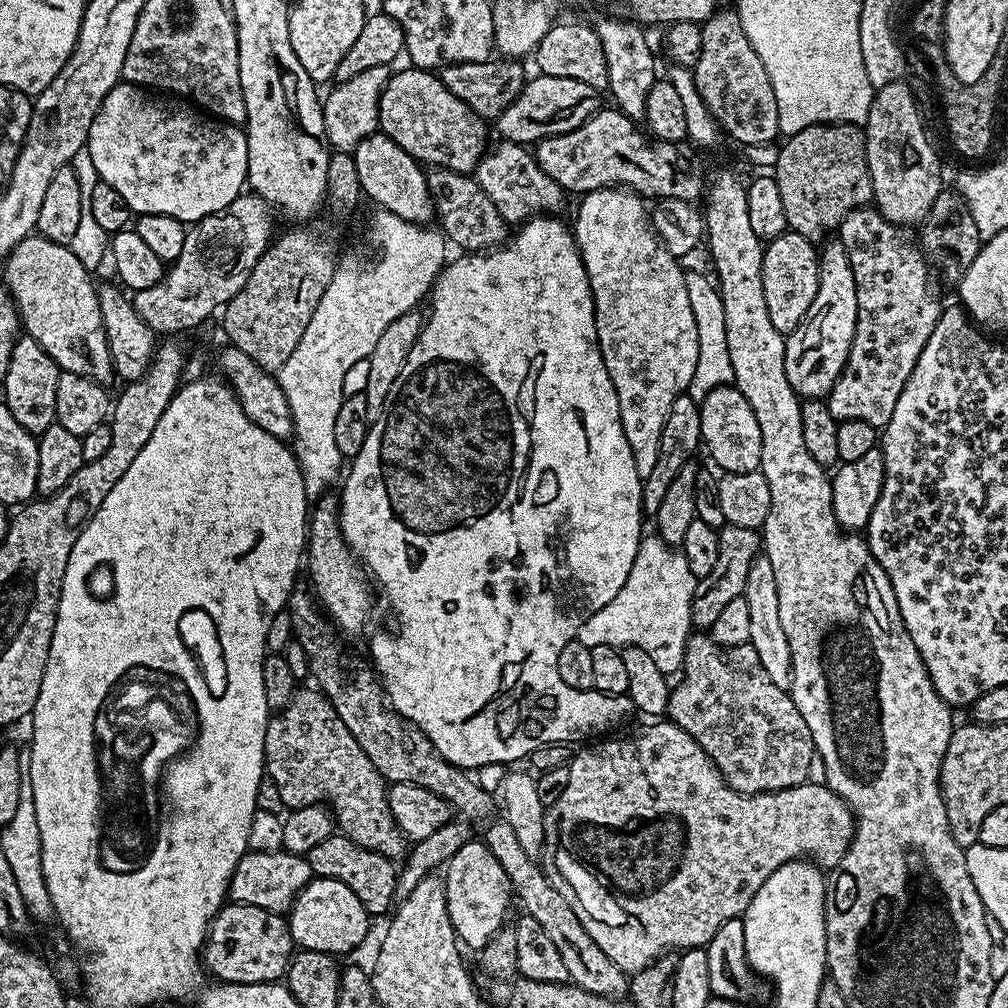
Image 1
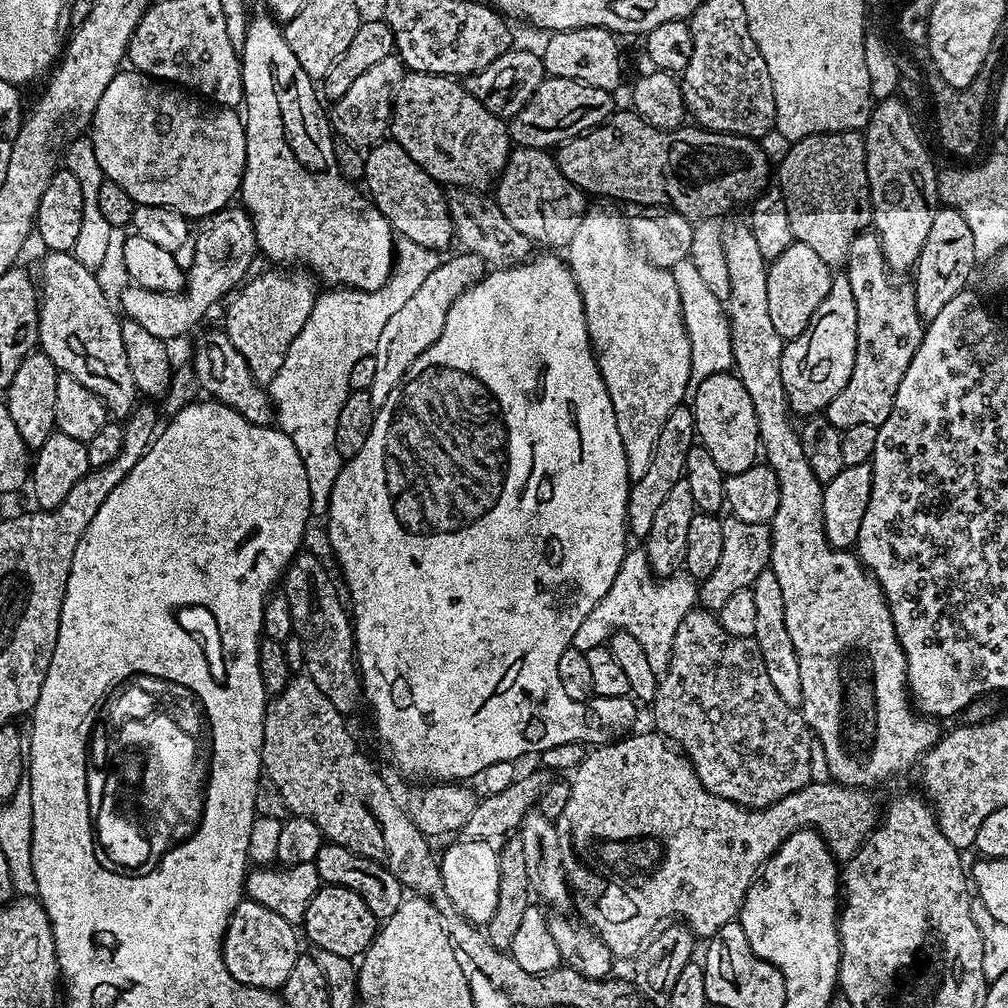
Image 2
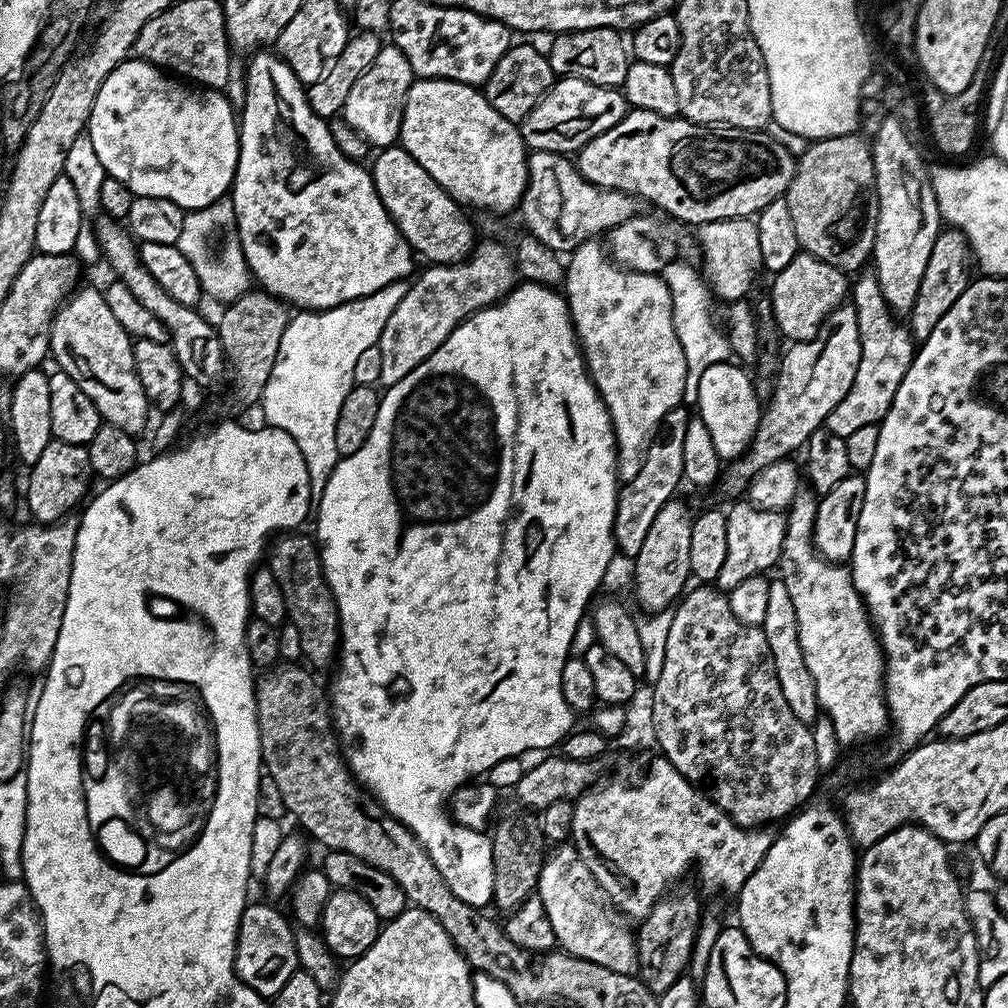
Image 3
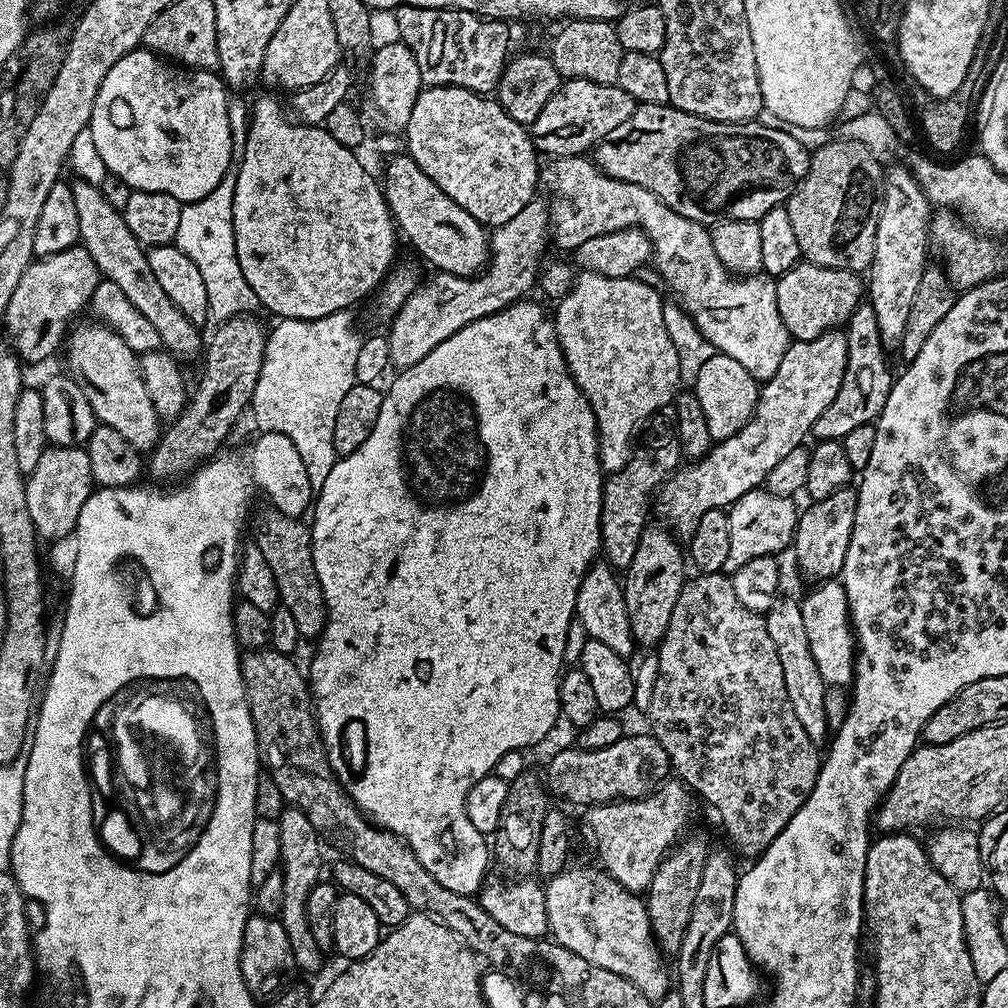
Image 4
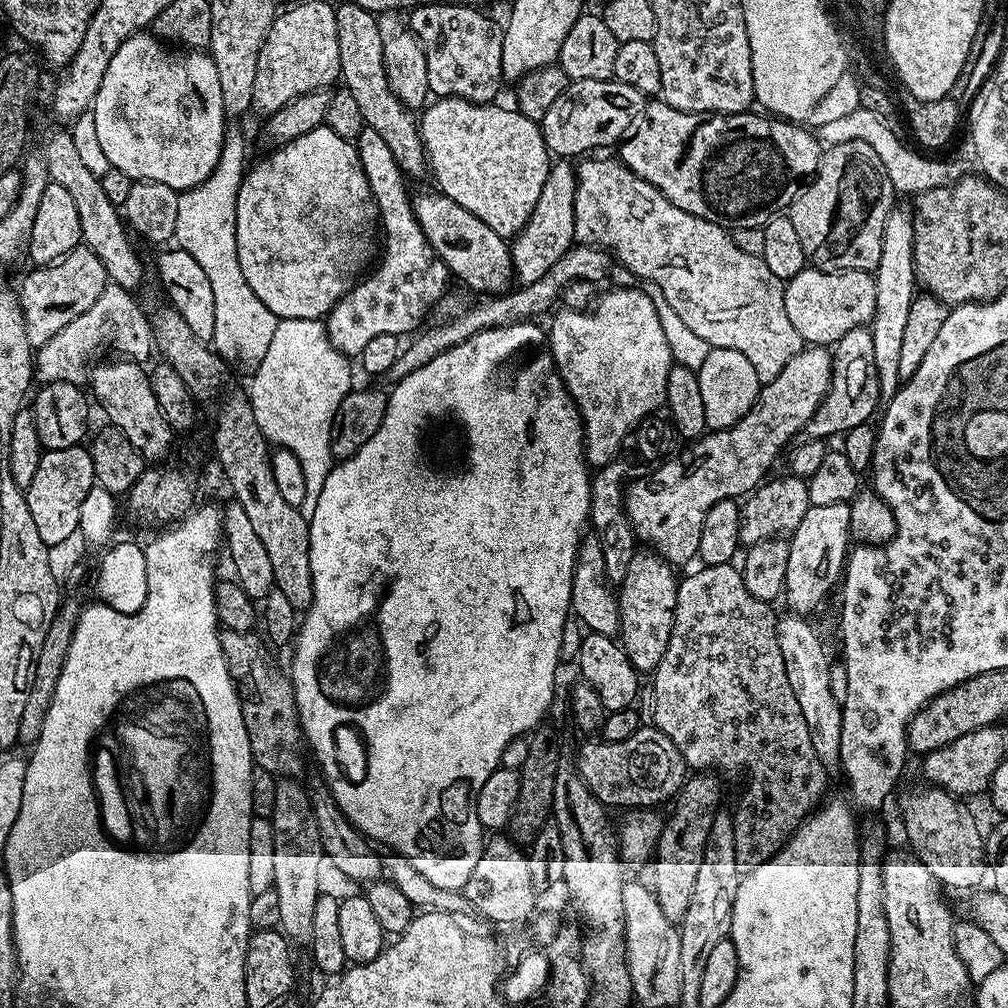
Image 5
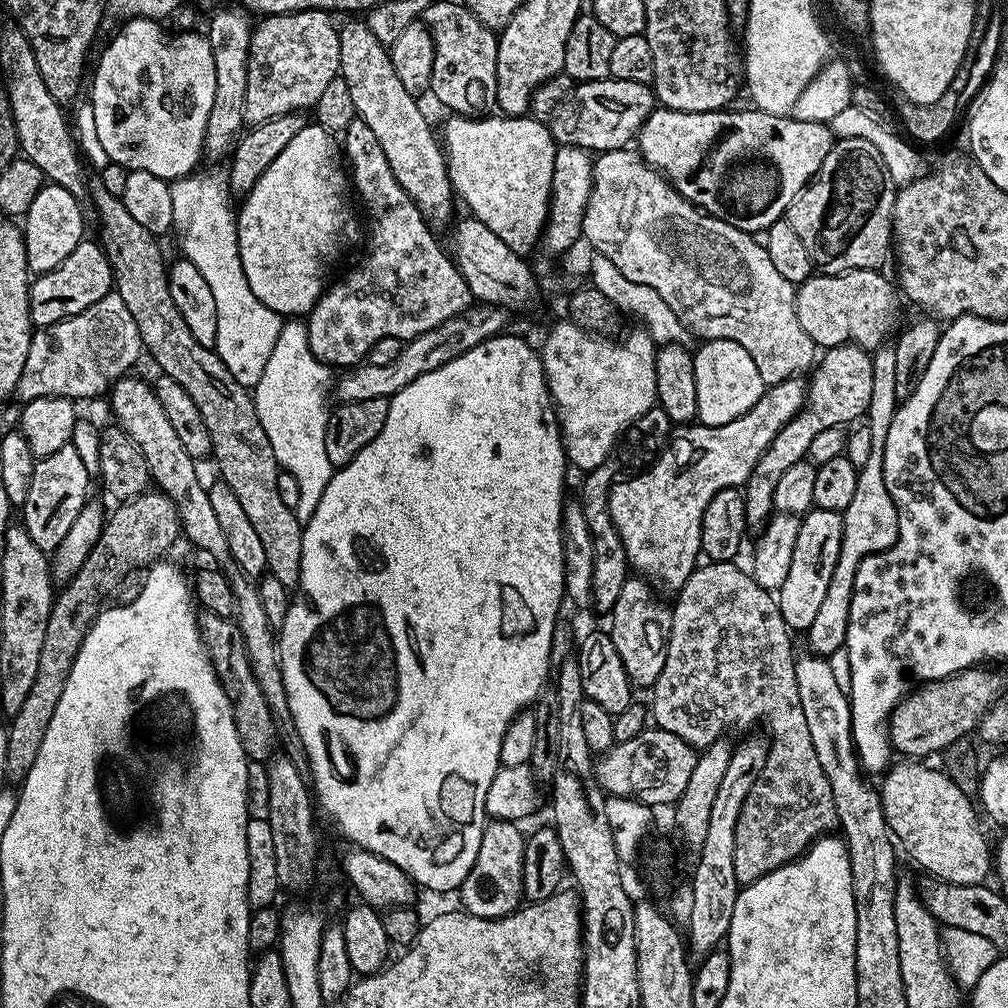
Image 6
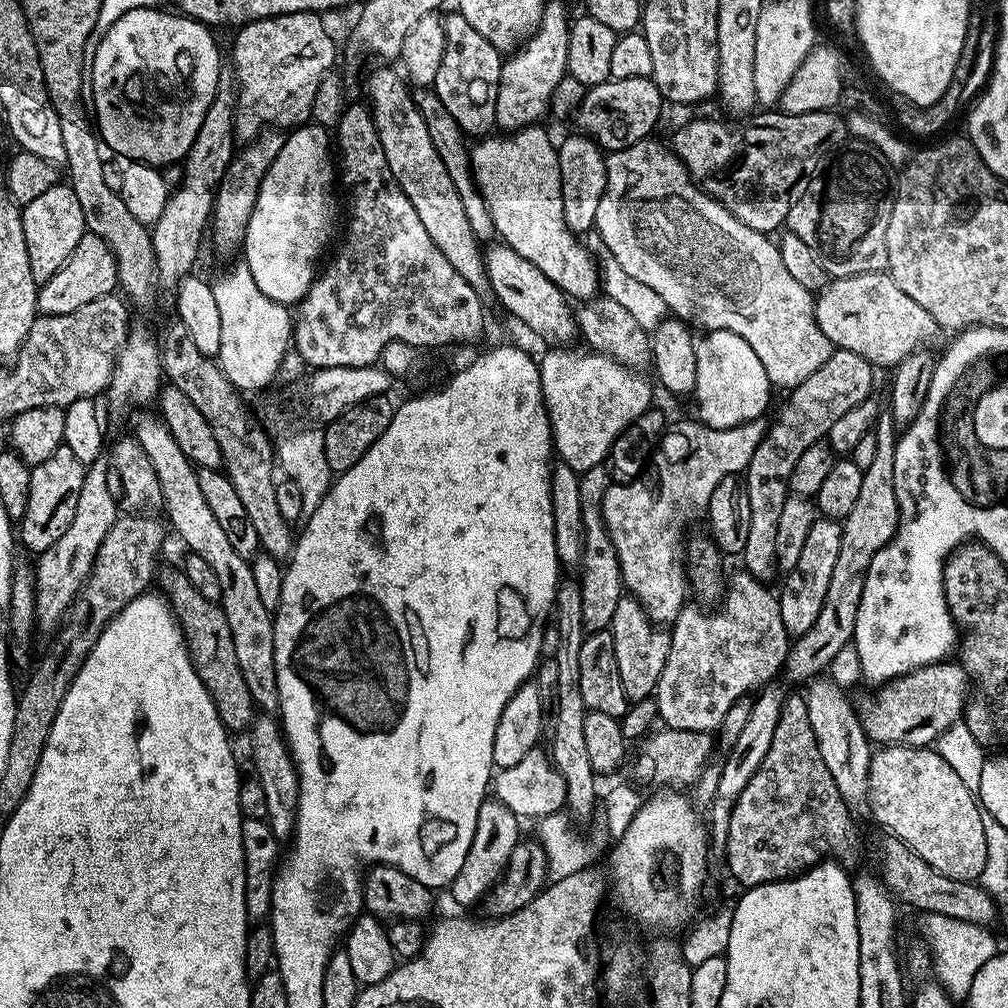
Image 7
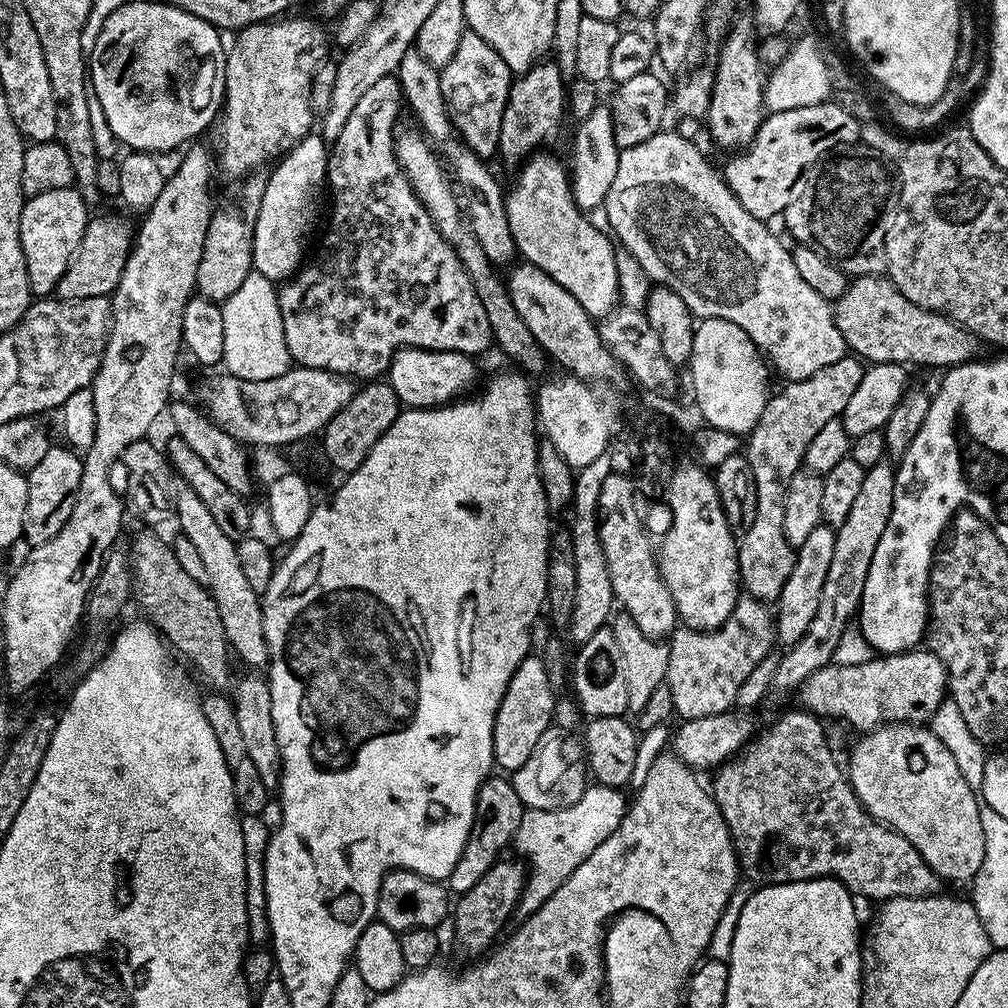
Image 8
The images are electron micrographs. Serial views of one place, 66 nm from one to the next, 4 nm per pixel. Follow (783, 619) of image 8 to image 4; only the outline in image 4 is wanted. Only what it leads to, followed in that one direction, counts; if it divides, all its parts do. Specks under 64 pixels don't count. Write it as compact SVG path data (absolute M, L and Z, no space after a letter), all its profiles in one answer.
M849 486L842 490L834 490L830 498L811 501L809 508L799 513L796 522L796 564L804 576L809 576L812 582L823 582L840 576L840 571L846 558L846 546L850 546L850 534L854 530L854 514L856 513L856 488Z

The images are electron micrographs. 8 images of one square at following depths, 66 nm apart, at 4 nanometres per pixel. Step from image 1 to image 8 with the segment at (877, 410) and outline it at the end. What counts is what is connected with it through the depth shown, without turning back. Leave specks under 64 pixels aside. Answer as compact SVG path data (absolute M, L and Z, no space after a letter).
M845 354L838 362L830 362L830 366L822 366L818 374L810 374L805 380L794 380L785 383L780 393L769 395L766 406L762 410L762 418L747 433L748 449L746 455L750 462L750 470L754 470L754 486L756 487L756 509L754 510L754 522L739 537L738 551L740 553L740 584L746 589L747 595L756 600L765 602L779 601L782 588L790 579L796 562L796 549L788 540L784 529L786 522L786 494L790 482L797 472L801 471L804 464L804 455L814 442L814 434L826 426L826 422L837 419L843 413L846 402L850 402L850 394L858 390L858 382L862 382L865 365L855 355Z

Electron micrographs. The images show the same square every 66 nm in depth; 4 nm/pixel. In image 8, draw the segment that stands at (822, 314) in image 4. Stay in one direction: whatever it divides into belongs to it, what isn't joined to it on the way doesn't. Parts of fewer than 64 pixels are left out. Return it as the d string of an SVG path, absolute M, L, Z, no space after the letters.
M887 275L879 276L857 276L849 283L845 290L834 301L834 315L836 325L844 338L844 343L861 361L872 364L925 364L928 368L940 368L947 370L955 364L964 364L968 360L977 359L976 352L982 347L977 333L971 332L961 324L944 316L940 312L932 312L929 308L918 306L894 286Z

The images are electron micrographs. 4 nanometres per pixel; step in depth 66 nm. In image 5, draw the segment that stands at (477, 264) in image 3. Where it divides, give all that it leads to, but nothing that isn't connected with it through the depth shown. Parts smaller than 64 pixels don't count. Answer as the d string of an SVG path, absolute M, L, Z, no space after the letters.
M560 158L549 167L546 186L522 231L511 241L512 271L521 285L538 282L562 254L574 243L574 194L576 193L576 168L567 159Z

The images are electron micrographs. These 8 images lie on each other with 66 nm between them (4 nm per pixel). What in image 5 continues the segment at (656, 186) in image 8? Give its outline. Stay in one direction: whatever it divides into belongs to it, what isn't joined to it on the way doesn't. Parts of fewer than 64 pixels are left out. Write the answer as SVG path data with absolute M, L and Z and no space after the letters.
M592 158L581 159L576 168L573 237L581 244L603 248L615 259L617 256L638 279L655 285L656 291L662 294L674 313L711 347L729 348L738 350L738 354L746 354L761 385L778 378L778 374L782 374L782 366L786 366L794 354L803 352L806 347L786 315L785 281L774 278L774 274L770 274L770 266L766 266L764 259L755 251L739 248L728 237L729 229L725 225L678 210L674 202L667 200L650 182L638 178L638 174L631 172L619 159L588 159Z

